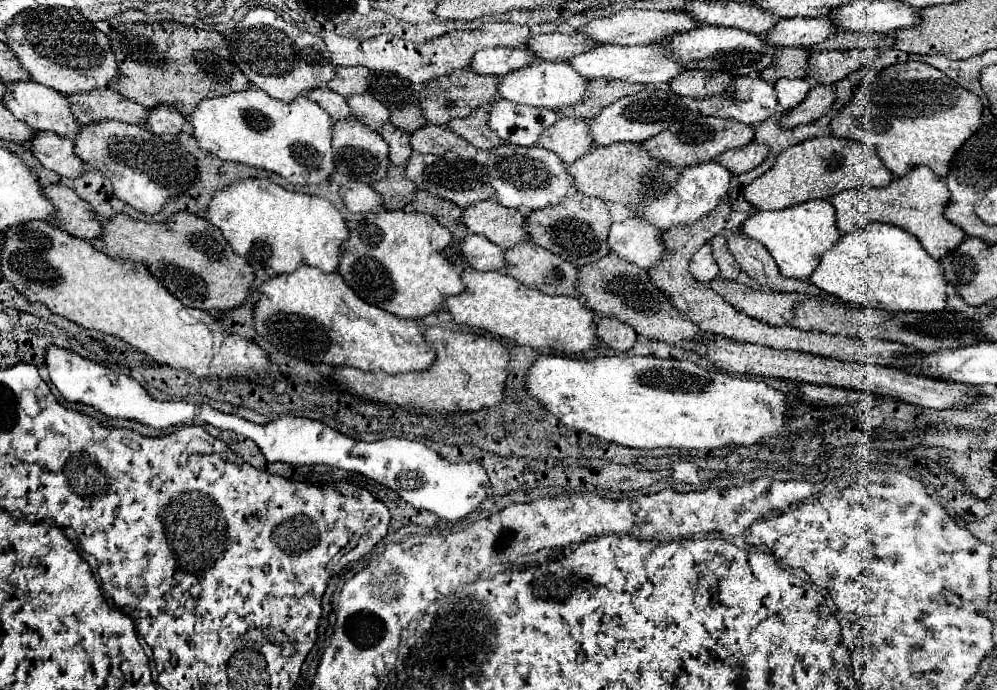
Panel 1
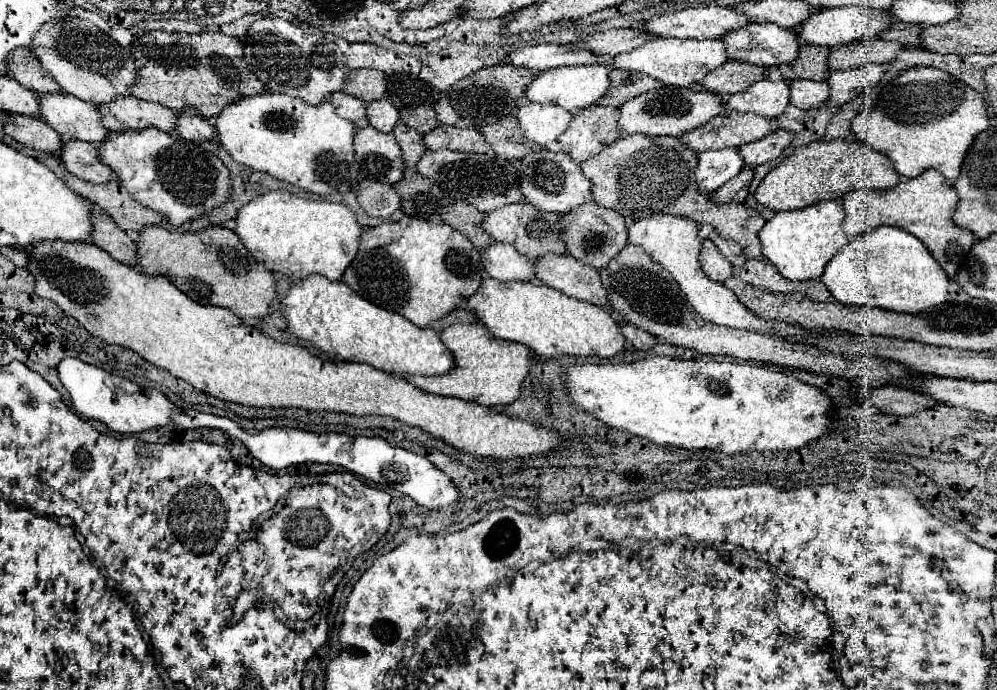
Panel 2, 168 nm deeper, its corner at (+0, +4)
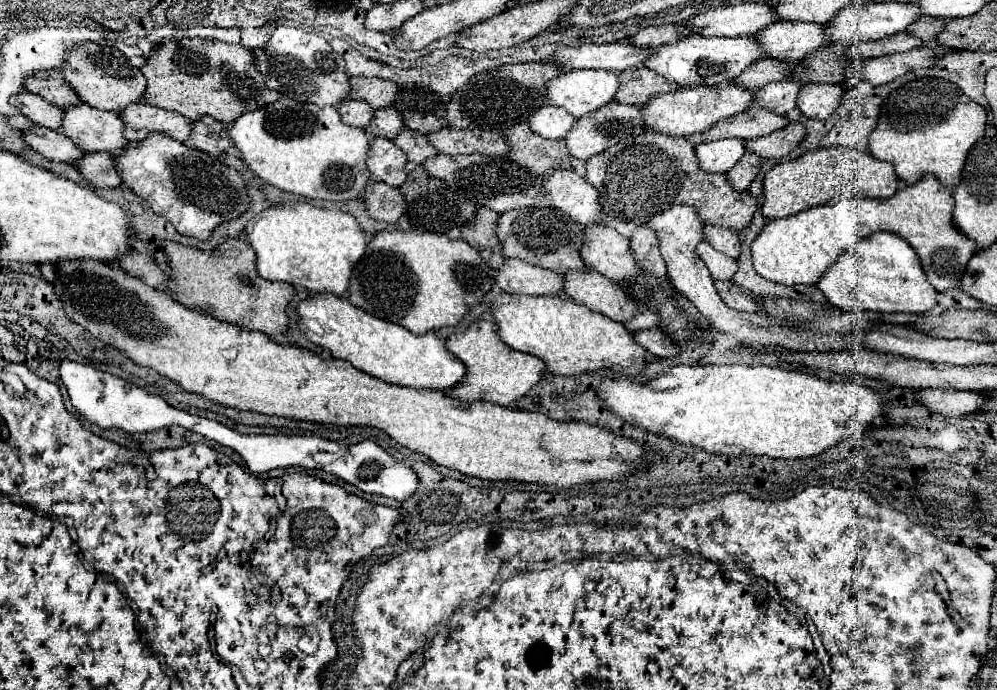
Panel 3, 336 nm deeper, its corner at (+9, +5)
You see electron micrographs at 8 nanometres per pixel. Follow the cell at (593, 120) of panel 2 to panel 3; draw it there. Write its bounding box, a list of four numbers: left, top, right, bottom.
[565,101,653,159]

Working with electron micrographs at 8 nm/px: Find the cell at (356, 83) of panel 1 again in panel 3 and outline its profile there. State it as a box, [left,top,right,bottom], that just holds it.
[349,77,399,109]

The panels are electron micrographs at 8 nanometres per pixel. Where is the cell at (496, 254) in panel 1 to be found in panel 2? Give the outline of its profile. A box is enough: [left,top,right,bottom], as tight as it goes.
[480,242,536,280]

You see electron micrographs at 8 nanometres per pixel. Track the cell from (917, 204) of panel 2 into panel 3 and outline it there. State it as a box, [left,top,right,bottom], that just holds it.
[833,175,977,291]

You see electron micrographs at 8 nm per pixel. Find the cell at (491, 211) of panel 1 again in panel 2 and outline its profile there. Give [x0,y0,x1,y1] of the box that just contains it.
[482,202,566,260]

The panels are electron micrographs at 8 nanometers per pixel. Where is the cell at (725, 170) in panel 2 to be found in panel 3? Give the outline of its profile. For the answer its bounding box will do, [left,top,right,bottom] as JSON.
[695,137,745,173]

